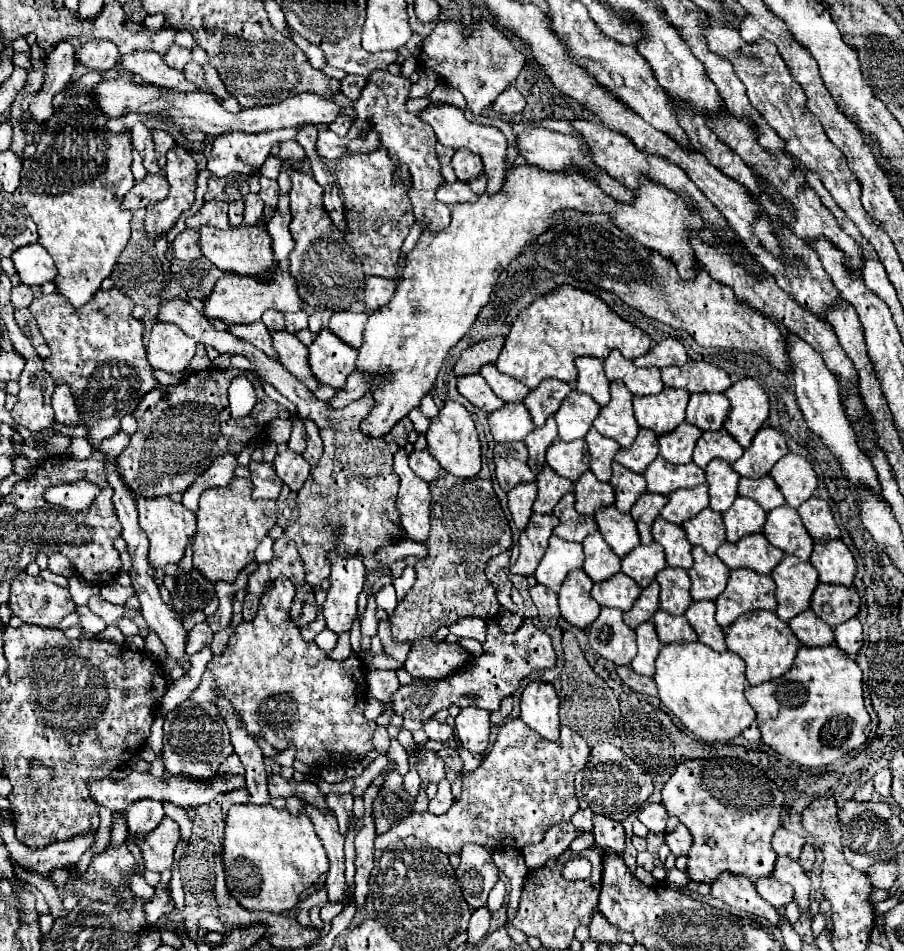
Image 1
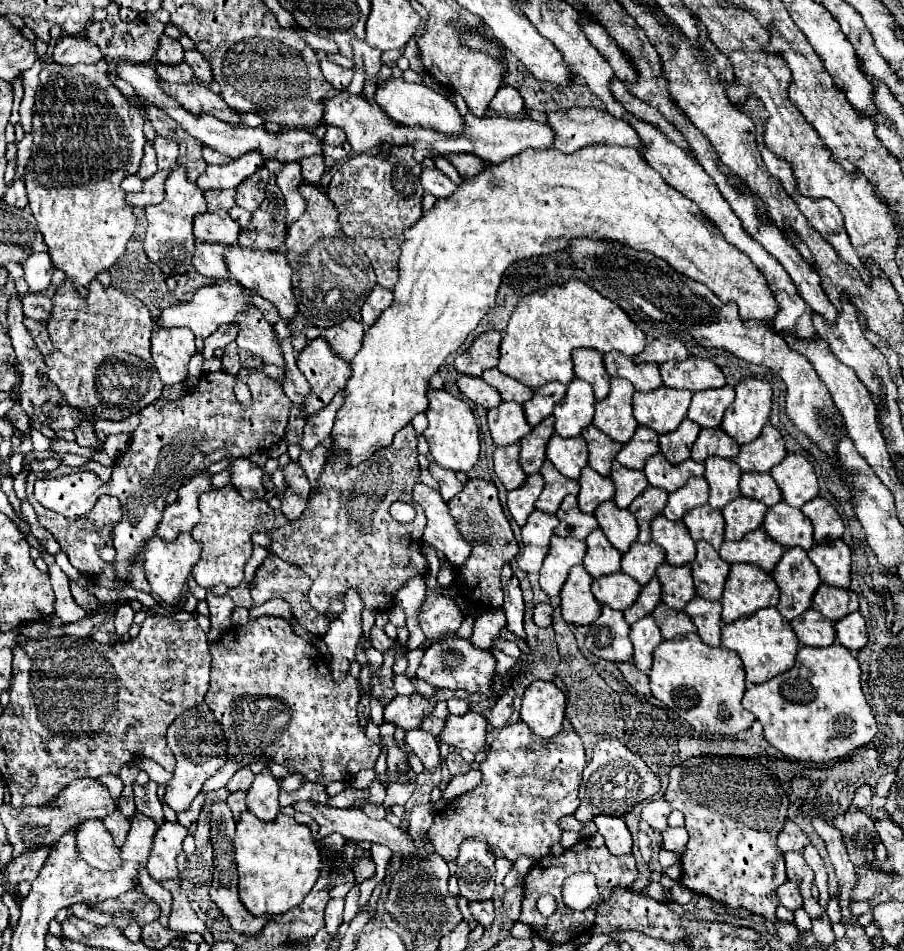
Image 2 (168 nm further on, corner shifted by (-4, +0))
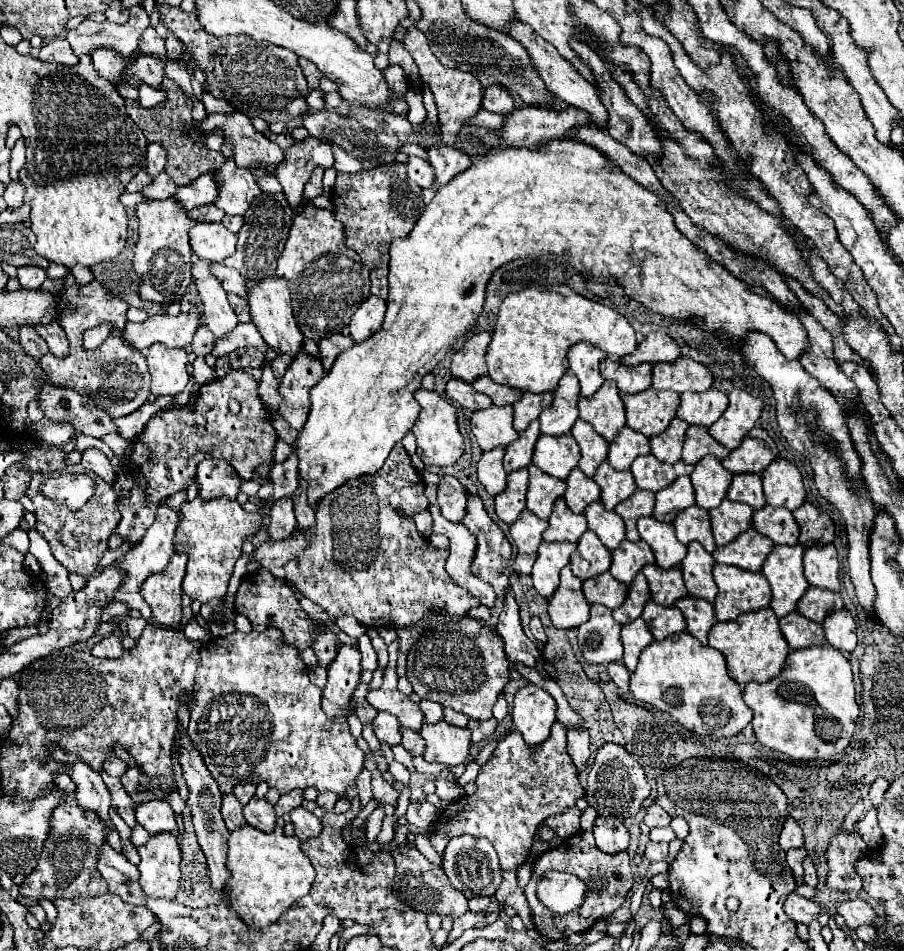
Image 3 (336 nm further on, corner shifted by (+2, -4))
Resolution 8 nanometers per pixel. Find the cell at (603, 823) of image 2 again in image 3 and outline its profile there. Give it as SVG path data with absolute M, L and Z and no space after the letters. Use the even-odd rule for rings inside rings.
M598 818L594 824L596 846L606 854L616 854L628 848L628 830L620 818Z

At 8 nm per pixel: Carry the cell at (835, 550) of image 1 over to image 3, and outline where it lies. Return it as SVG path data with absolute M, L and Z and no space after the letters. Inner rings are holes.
M816 544L804 552L804 576L816 588L838 592L838 558L834 544Z

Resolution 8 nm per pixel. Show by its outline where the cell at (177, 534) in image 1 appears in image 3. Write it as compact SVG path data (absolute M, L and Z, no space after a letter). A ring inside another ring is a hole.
M174 554L162 576L150 576L142 584L142 598L152 610L154 622L178 628L182 620L182 578L186 572L186 554Z

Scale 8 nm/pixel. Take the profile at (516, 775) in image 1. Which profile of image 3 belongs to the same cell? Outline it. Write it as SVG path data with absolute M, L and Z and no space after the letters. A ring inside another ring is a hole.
M556 722L550 730L550 738L538 746L528 746L520 732L506 734L496 746L492 758L480 768L476 784L476 794L464 796L442 810L430 842L434 850L442 854L454 836L472 834L476 838L488 838L498 852L502 868L502 884L496 890L496 900L504 906L516 908L524 920L524 926L532 930L534 926L528 924L532 922L532 912L526 904L522 888L518 886L518 868L528 860L538 824L554 814L564 812L568 806L574 806L578 798L584 798L584 790L578 782L578 770L566 752L564 724Z

